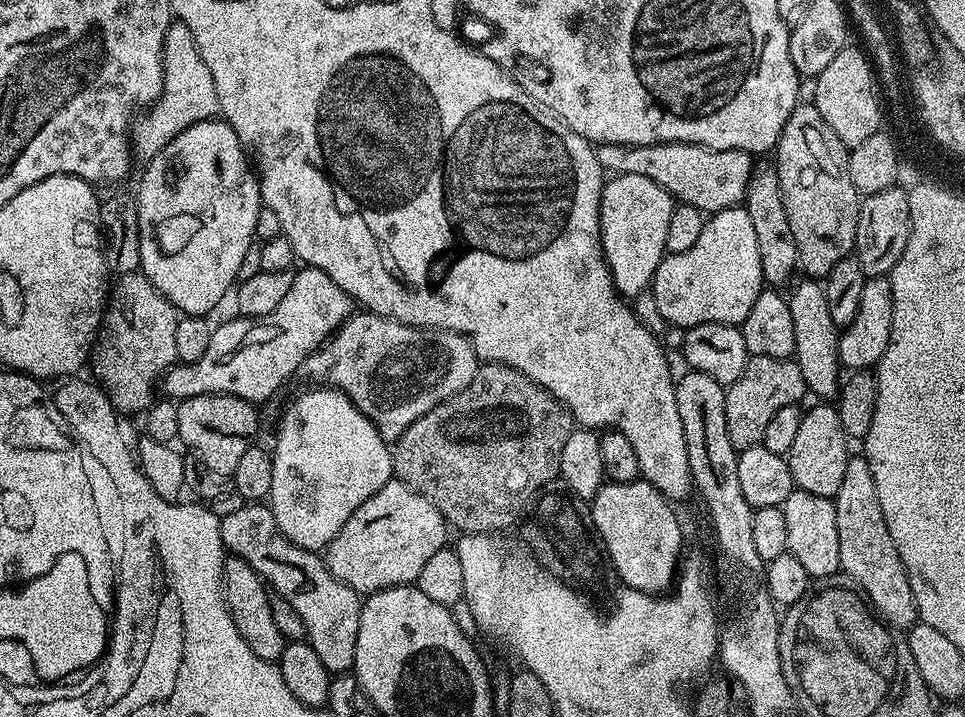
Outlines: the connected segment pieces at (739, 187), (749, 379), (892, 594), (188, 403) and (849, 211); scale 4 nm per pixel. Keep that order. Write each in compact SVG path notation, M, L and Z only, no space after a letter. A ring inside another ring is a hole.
M598 144L595 145L596 157L605 173L625 176L638 174L650 178L650 182L658 182L672 196L673 201L694 206L699 212L715 214L743 205L746 186L752 177L754 156L742 150L714 150L704 148L700 144Z
M752 356L740 377L727 385L724 394L726 434L730 434L730 442L737 450L761 443L766 434L766 422L770 422L770 418L774 418L774 414L782 410L782 406L799 405L803 396L806 396L804 379L795 359Z
M863 454L849 455L846 472L842 474L842 484L838 486L834 503L843 575L846 574L853 580L851 583L863 593L867 603L893 629L911 628L918 620L914 594L910 590L902 558L898 558L898 550L890 538L890 530L886 530L886 518L882 518L882 506L878 506L878 490L874 490L874 474L870 474L868 459Z
M211 392L209 396L195 396L189 400L181 400L179 401L179 405L179 443L185 449L197 452L214 470L231 476L234 466L238 466L243 452L250 450L250 446L257 443L259 436L256 435L260 432L260 416L256 413L257 405L251 400L243 400L237 396L225 396L222 392Z
M812 102L797 104L782 130L780 141L776 143L774 163L782 190L782 206L786 206L786 219L790 221L790 231L794 234L798 268L805 277L827 278L838 261L853 255L862 197L854 182L850 182L848 154L849 149L840 141L838 134L834 134L830 126L826 126L822 114L818 114L816 105Z

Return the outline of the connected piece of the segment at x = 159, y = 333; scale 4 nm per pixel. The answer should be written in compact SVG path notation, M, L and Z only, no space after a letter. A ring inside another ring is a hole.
M137 270L128 272L124 276L116 276L114 282L116 282L116 285L114 285L113 288L111 285L110 291L107 293L104 319L100 321L100 331L96 334L96 343L92 345L90 353L90 369L92 368L93 372L91 375L98 381L100 387L107 392L110 402L116 407L117 413L137 412L137 414L140 414L147 409L148 405L152 403L154 397L157 395L158 385L161 383L164 373L167 372L173 364L177 363L176 351L174 350L174 330L178 330L181 313L148 281L148 277L144 275L143 271Z

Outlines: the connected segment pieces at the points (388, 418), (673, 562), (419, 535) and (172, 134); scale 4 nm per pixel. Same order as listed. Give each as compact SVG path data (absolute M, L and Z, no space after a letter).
M360 310L349 316L323 346L309 354L302 372L317 385L339 388L347 394L354 406L374 422L382 438L395 442L422 414L465 388L470 378L474 378L477 367L478 357L467 336L439 328L416 328L413 324L402 324L399 320Z
M643 478L630 482L613 484L606 482L598 490L598 494L590 501L594 526L598 530L604 551L608 554L611 567L625 581L627 587L637 588L639 592L663 593L673 587L678 575L678 565L681 563L680 547L684 544L684 536L680 533L680 520L671 503L664 499L661 492L653 484Z
M393 478L373 496L366 498L362 506L353 510L350 518L346 518L342 530L338 530L336 537L328 544L326 563L336 579L350 586L357 594L381 592L383 588L397 588L400 584L411 585L419 581L422 566L426 566L426 562L430 562L430 558L434 558L434 554L445 547L444 528L446 529L444 516L425 496Z
M175 21L168 28L163 44L163 92L147 111L148 116L140 117L133 123L130 140L144 160L152 159L184 129L200 121L211 120L219 115L217 91L213 75L203 62L189 27Z

